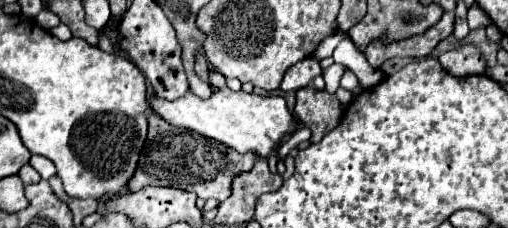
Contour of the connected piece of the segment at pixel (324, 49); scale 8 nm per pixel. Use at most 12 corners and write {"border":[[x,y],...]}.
{"border":[[342,34],[324,38],[312,56],[318,60],[332,56],[342,42]]}

